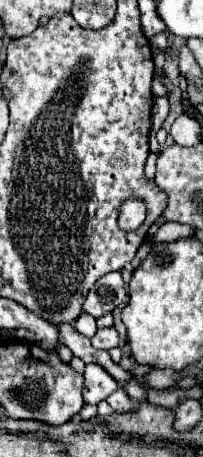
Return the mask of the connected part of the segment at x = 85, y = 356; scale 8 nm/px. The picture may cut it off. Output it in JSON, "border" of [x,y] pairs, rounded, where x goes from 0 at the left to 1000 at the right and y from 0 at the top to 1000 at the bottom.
{"border":[[[286,709],[286,740],[374,775],[404,792],[483,792],[571,836],[621,836],[640,827],[640,814],[611,814],[571,792],[552,792],[542,775],[522,766],[473,766],[424,735],[404,735],[355,709]]]}

